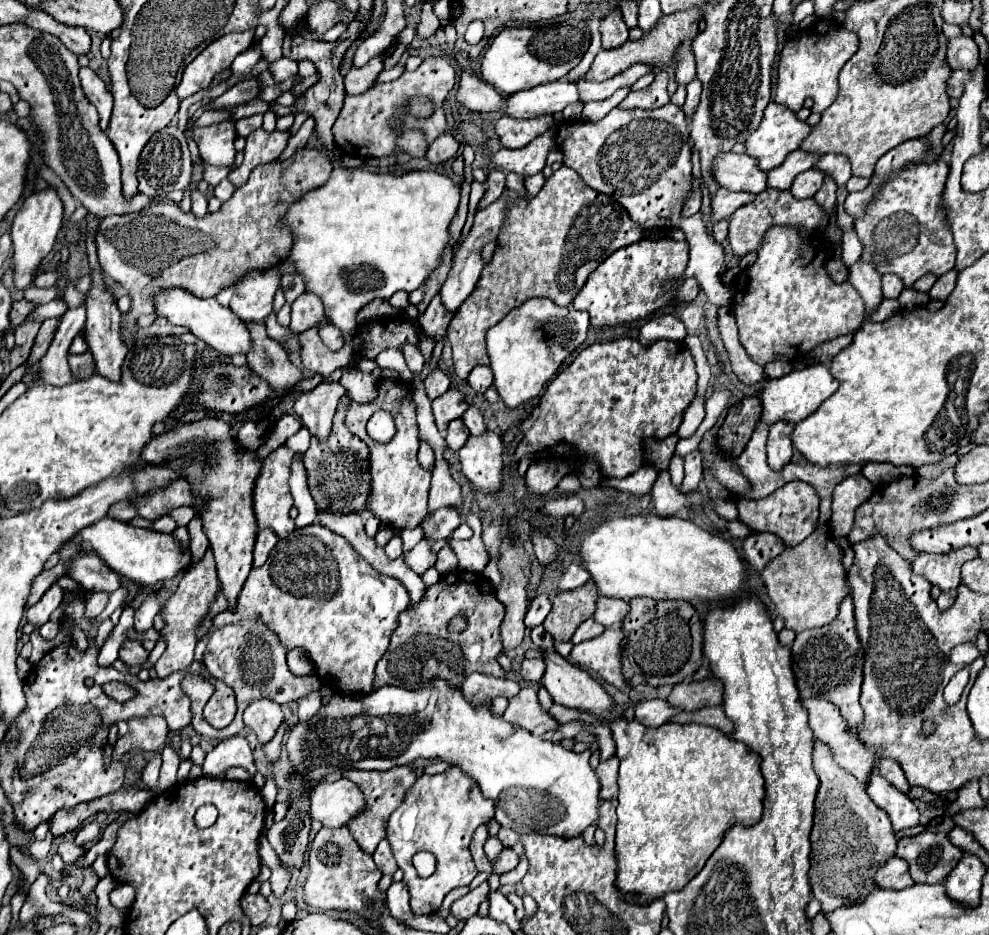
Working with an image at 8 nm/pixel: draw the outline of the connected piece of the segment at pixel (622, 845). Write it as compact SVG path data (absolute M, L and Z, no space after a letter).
M624 718L610 724L620 760L618 776L618 824L616 824L616 888L622 900L650 904L672 890L682 890L696 876L712 852L720 846L726 830L734 824L756 824L762 816L764 780L760 776L760 756L702 724L662 724L658 728L642 726Z

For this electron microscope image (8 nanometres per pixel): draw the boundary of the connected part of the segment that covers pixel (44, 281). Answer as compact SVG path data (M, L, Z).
M56 271L44 272L37 275L33 282L38 288L49 288L54 286L58 279L58 273Z

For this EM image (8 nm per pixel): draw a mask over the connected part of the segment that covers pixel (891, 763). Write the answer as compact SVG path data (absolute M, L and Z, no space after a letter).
M880 760L878 772L880 772L880 776L884 776L896 790L908 794L910 784L908 784L908 780L906 780L906 776L904 776L904 772L902 772L902 768L900 768L900 764L898 764L896 760Z

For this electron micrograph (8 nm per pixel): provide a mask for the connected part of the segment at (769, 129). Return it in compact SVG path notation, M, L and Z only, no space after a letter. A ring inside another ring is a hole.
M770 102L764 110L764 118L760 122L760 126L756 128L756 132L752 132L748 136L748 140L744 142L746 146L746 154L756 158L758 164L760 164L760 170L768 172L776 166L780 166L784 162L784 158L794 152L800 142L810 134L810 126L806 122L802 122L796 118L796 114L790 108L786 108L784 104L776 104L776 102Z

